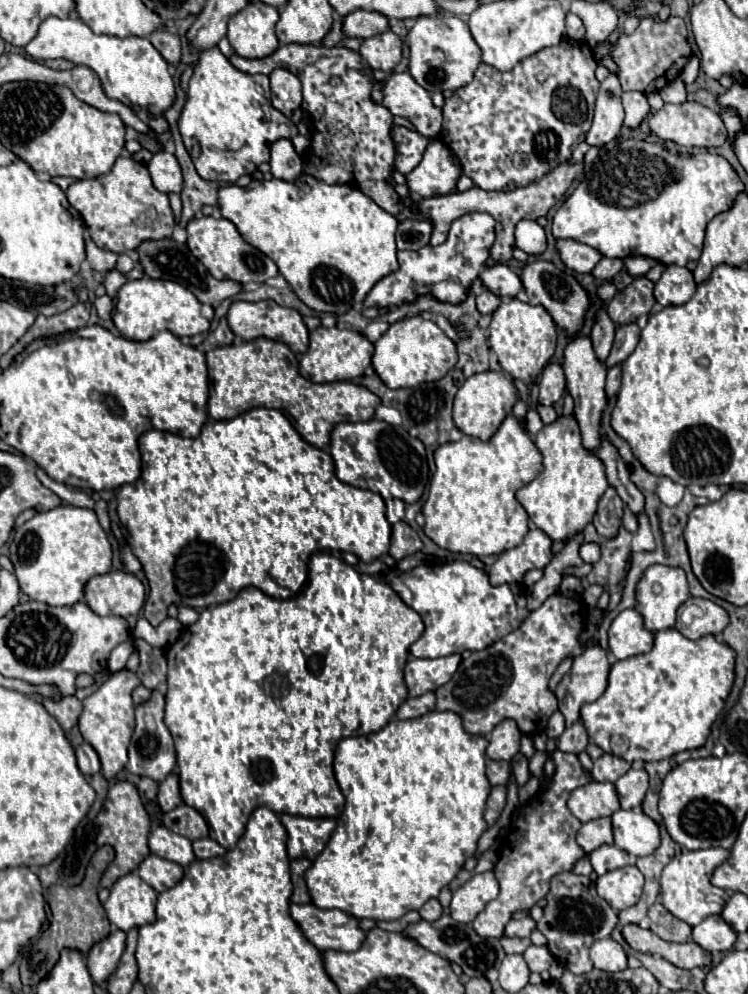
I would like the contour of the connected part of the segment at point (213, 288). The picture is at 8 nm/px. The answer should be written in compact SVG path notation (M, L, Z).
M165 238L165 240L153 240L153 242L143 242L139 248L139 264L145 272L145 276L149 278L161 278L161 280L173 280L181 286L185 286L187 290L191 290L199 302L203 304L217 304L229 296L235 296L237 292L243 290L241 284L233 282L233 280L215 280L211 274L203 272L205 266L189 252L187 244L179 244L173 238Z

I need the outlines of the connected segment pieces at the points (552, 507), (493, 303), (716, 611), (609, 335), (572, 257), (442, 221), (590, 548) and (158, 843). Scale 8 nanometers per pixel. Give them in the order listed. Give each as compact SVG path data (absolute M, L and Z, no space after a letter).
M559 416L557 422L543 426L535 438L535 444L543 456L543 470L533 482L517 492L517 500L537 528L549 534L553 542L567 544L575 534L583 532L583 528L591 524L597 502L609 488L605 466L595 454L583 448L575 418Z
M485 290L483 294L477 296L477 310L481 314L493 314L499 308L499 304L501 304L501 298L491 294L489 290Z
M689 598L685 608L687 606L697 606L703 610L703 616L695 618L689 626L683 626L681 618L677 620L677 630L687 636L689 640L697 640L701 636L707 636L707 634L719 634L725 630L725 626L729 624L729 614L717 606L715 602L711 600L705 600L705 598Z
M601 310L601 312L599 312L599 318L597 318L597 324L593 326L593 332L591 332L591 342L593 342L595 356L597 356L599 362L603 362L603 364L605 364L605 360L607 360L607 356L609 356L613 338L615 338L615 324L613 324L611 318L607 316L607 312Z
M557 240L557 250L565 266L581 274L591 272L593 266L597 266L597 262L603 258L599 250L593 250L591 246L579 244L575 240Z
M563 162L561 166L557 166L555 170L551 170L549 174L545 174L545 178L523 186L523 188L515 188L515 190L507 190L507 192L489 192L489 190L481 190L479 186L473 186L467 192L453 192L447 196L437 196L437 198L427 198L427 200L419 200L419 202L411 202L415 210L419 210L421 214L425 214L431 222L433 222L433 238L431 244L441 244L447 238L449 226L453 220L471 214L471 212L487 212L497 220L497 240L495 240L495 248L491 248L491 258L495 262L503 262L507 264L513 258L513 248L515 248L515 224L519 220L537 220L539 216L547 216L547 212L565 196L565 192L569 190L571 182L575 180L577 174L583 172L583 162L571 164L571 162Z
M581 544L579 554L581 554L581 558L583 558L585 562L593 564L593 562L597 562L599 556L601 556L601 554L599 554L599 544Z
M159 826L159 828L151 830L149 848L151 848L153 854L157 854L165 860L177 862L181 866L187 866L195 860L195 854L191 850L191 840L187 840L185 836L173 832L165 826Z

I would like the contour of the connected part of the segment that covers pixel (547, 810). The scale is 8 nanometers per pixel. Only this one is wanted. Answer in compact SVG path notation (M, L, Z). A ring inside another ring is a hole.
M555 750L553 760L557 766L553 780L543 786L529 804L521 808L509 832L507 844L501 850L499 862L495 864L495 878L499 880L501 894L489 902L489 906L485 906L485 910L471 924L483 938L501 938L505 924L515 912L527 912L539 900L543 900L549 892L549 880L559 872L571 870L575 860L585 856L581 846L575 842L575 834L581 828L581 822L567 808L567 798L571 790L587 784L591 776L583 772L575 754Z

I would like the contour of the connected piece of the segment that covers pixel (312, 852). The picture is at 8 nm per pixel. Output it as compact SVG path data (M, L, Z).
M283 814L281 824L287 830L287 854L289 858L315 860L329 842L337 820L333 818L303 818Z

